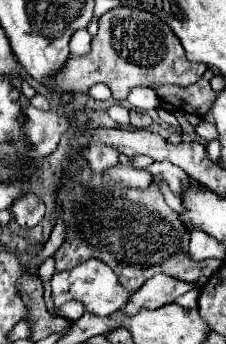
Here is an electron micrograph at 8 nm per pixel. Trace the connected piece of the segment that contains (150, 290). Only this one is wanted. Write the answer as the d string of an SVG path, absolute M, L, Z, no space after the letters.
M152 276L138 292L134 292L130 296L130 300L126 302L126 306L120 310L122 314L126 316L134 316L138 310L142 308L150 308L150 310L156 310L164 304L170 304L174 302L180 294L192 290L194 286L192 284L184 284L180 280L172 280L170 276Z

